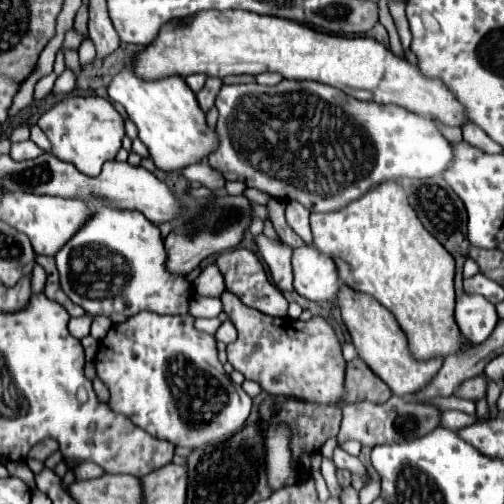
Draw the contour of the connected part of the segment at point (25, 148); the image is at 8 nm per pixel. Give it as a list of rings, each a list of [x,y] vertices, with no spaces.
[[[29,139],[13,144],[9,154],[14,160],[32,160],[43,154],[43,151]]]

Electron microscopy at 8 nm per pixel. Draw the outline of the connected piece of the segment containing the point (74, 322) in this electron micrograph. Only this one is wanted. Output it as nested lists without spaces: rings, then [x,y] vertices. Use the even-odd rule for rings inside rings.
[[[86,314],[82,318],[70,318],[70,332],[80,340],[80,338],[90,334],[90,324],[92,324],[92,316],[90,314]]]

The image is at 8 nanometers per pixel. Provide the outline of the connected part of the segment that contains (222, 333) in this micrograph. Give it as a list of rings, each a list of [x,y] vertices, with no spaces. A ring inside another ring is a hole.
[[[226,320],[226,322],[218,328],[218,332],[216,332],[216,340],[224,342],[224,344],[234,342],[234,340],[236,340],[236,328]]]

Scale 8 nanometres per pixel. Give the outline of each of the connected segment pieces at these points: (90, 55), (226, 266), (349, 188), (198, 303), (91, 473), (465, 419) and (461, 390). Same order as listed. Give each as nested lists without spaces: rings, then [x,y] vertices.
[[[86,38],[86,40],[80,44],[78,52],[80,52],[80,64],[82,64],[82,66],[84,66],[84,64],[88,64],[88,62],[92,62],[92,60],[94,60],[94,56],[96,56],[94,42],[92,42],[90,38]]]
[[[234,248],[234,250],[222,252],[216,258],[216,266],[226,280],[226,290],[232,292],[234,296],[238,296],[242,304],[246,304],[248,308],[260,310],[262,314],[268,314],[268,316],[286,316],[286,310],[288,310],[286,298],[282,296],[282,292],[276,286],[270,284],[260,258],[252,250]]]
[[[284,78],[276,86],[224,84],[216,96],[216,108],[220,112],[216,124],[220,146],[210,154],[210,166],[220,170],[226,180],[246,182],[248,188],[258,188],[280,200],[296,200],[310,212],[336,212],[386,180],[440,176],[452,162],[450,142],[432,120],[396,104],[356,100],[342,90],[312,80]]]
[[[194,296],[190,302],[190,314],[194,318],[216,318],[222,312],[222,302],[218,298]]]
[[[84,462],[75,468],[75,477],[77,480],[86,480],[86,478],[98,478],[104,474],[104,468],[96,466],[94,462]]]
[[[448,410],[442,416],[442,426],[450,428],[450,430],[458,430],[458,428],[474,424],[474,422],[476,422],[476,418],[472,418],[472,414],[466,414],[462,410]]]
[[[476,376],[476,378],[470,378],[470,380],[462,382],[458,386],[458,390],[456,390],[456,396],[472,400],[472,402],[476,402],[478,398],[484,398],[486,396],[486,382],[484,382],[484,378]]]

